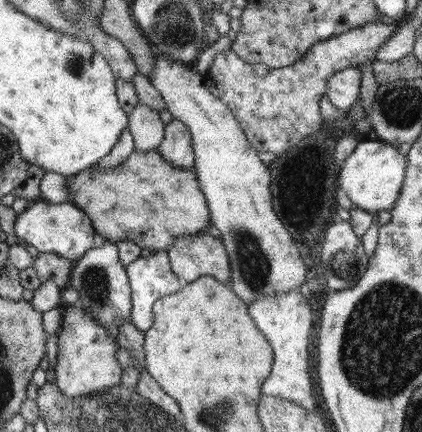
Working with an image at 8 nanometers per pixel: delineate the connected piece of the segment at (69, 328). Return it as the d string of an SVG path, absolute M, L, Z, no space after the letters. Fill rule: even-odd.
M78 304L63 306L62 327L57 335L55 385L66 397L80 399L86 395L98 394L114 385L121 385L123 370L115 356L118 348L116 340L84 308Z

